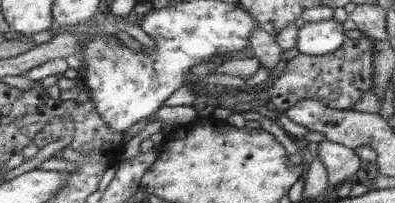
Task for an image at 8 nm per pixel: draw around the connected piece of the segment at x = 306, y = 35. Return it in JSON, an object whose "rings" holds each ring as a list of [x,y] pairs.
{"rings":[[[335,19],[324,22],[305,22],[298,30],[297,49],[304,55],[326,55],[334,53],[344,46],[346,29],[349,23],[340,23]]]}

